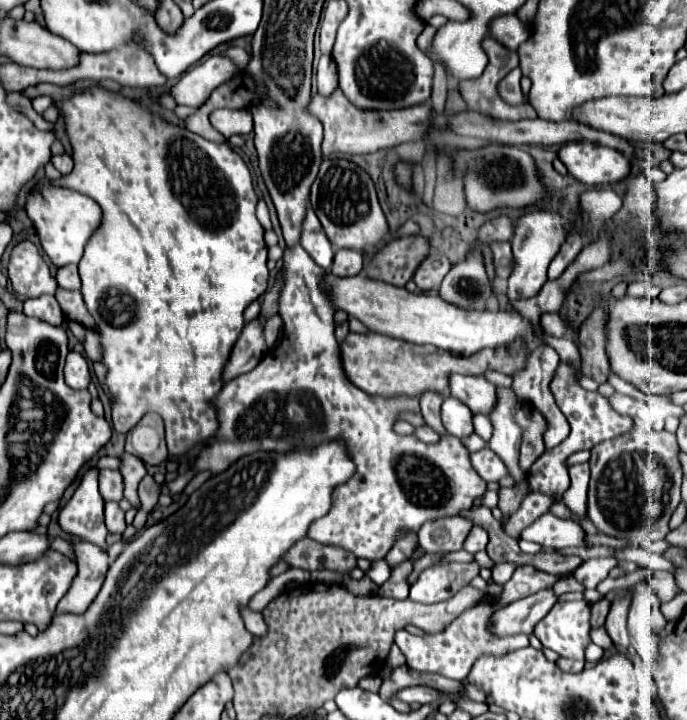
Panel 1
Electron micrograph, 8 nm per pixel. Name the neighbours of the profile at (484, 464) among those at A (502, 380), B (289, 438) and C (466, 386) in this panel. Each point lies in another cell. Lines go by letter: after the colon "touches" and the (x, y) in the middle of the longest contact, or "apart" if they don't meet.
A: apart
B: touches (476, 470)
C: apart

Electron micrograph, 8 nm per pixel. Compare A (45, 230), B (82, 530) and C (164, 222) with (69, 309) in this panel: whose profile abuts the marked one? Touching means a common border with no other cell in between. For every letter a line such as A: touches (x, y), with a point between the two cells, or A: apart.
A: apart
B: apart
C: touches (88, 310)

